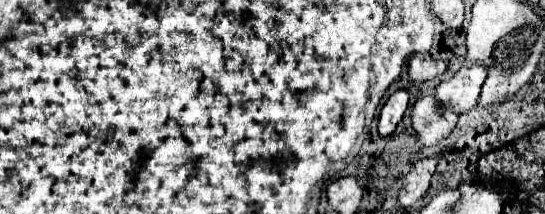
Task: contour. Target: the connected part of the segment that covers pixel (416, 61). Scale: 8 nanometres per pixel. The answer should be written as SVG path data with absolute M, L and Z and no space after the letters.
M415 54L409 60L409 78L413 82L425 82L435 78L437 74L443 74L447 70L447 64L443 60L435 60L425 54Z

